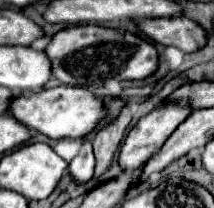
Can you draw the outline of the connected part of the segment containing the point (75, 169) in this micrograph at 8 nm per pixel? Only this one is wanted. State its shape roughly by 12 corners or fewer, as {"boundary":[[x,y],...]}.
{"boundary":[[84,140],[78,156],[70,162],[76,182],[94,176],[92,142]]}

